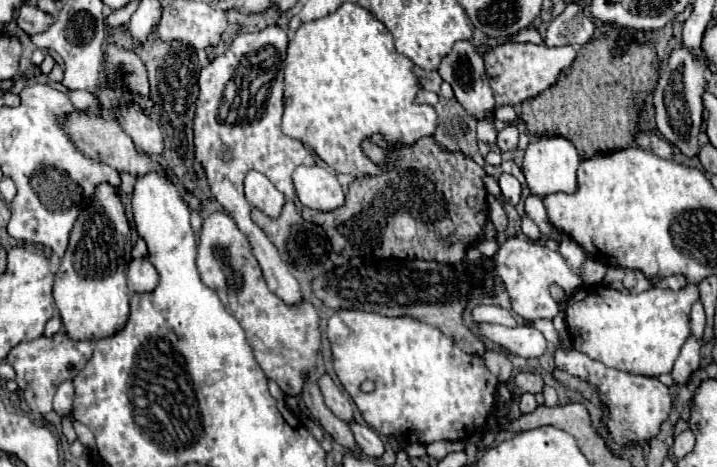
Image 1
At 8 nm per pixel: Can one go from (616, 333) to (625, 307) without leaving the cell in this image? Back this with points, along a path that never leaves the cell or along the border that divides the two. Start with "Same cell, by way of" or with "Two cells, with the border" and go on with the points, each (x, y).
Same cell, by way of (622, 323)

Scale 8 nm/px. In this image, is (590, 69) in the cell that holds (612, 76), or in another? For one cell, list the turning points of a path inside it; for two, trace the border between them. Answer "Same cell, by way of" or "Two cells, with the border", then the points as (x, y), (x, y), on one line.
Same cell, by way of (601, 72)

